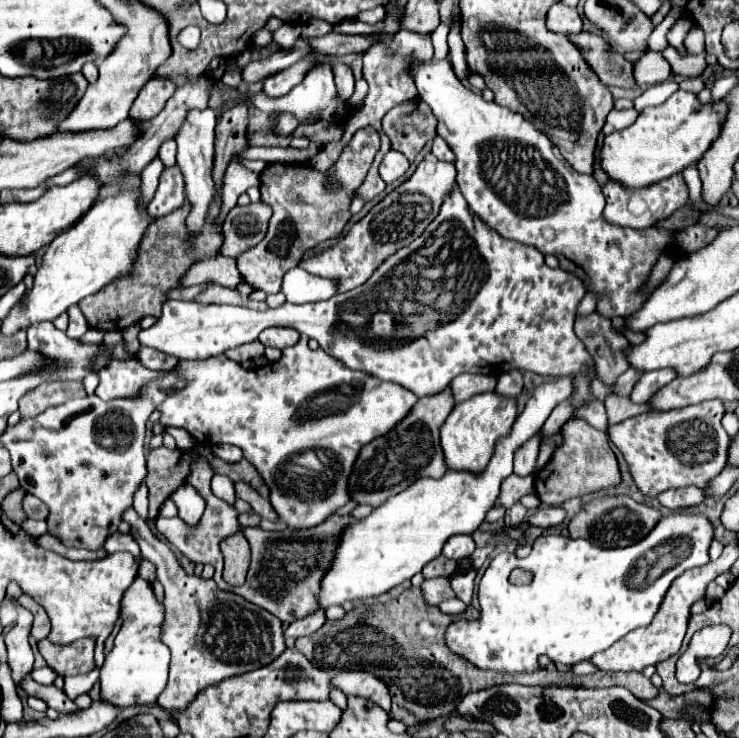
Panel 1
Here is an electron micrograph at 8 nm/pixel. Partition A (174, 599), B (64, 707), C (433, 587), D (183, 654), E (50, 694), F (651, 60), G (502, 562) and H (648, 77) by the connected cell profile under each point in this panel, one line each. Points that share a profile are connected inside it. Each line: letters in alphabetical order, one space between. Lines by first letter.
A D
B E
C
F H
G

